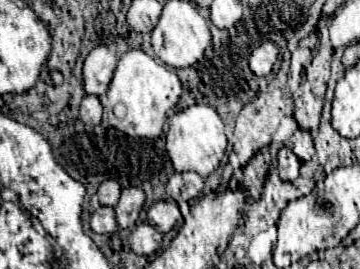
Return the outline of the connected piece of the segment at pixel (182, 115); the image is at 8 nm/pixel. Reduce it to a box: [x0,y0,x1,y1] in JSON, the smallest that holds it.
[165,105,227,177]

